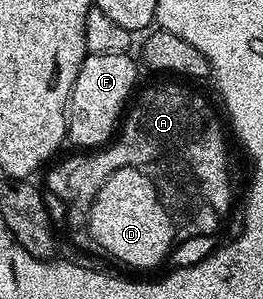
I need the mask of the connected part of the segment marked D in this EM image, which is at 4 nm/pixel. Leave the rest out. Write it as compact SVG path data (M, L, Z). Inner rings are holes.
M133 166L115 170L97 191L86 226L90 239L100 244L104 254L135 269L151 269L161 264L171 249L171 240L177 237L176 226L171 226L172 214L160 190L155 190L145 174L142 168Z

